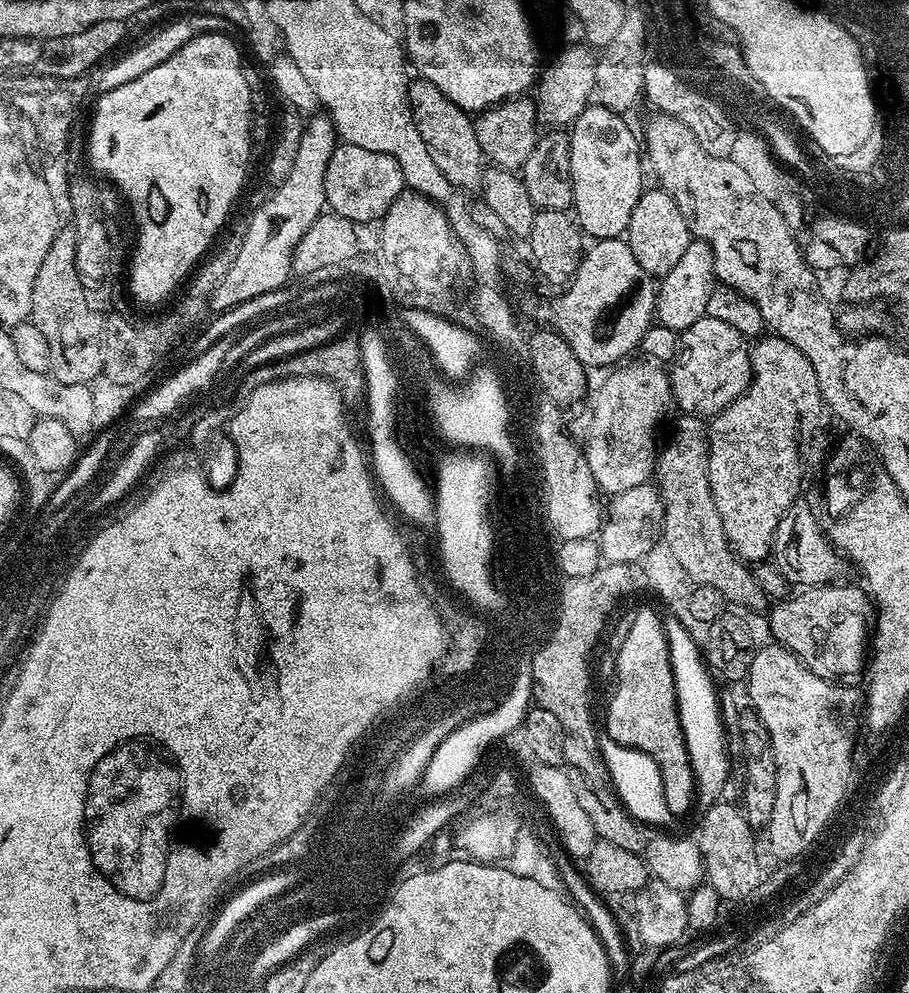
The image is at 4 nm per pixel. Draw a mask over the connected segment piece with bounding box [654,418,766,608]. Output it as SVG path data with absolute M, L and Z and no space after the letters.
M700 418L681 419L673 426L668 441L665 444L663 441L654 469L654 484L659 488L665 504L662 544L673 549L679 570L689 581L693 580L691 582L693 585L714 586L714 590L718 590L718 594L722 594L729 605L737 604L740 608L760 608L766 603L764 590L756 580L755 571L728 545L726 530L722 526L722 518L718 514L718 506L714 506L714 498L710 490L710 474L708 473L709 425Z

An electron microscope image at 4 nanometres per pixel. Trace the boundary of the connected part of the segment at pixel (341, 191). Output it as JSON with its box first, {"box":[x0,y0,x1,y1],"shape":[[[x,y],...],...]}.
{"box":[324,142,406,224],"shape":[[[343,142],[337,143],[334,154],[330,154],[330,166],[326,166],[324,185],[327,207],[337,212],[342,219],[352,220],[356,224],[371,224],[372,221],[382,218],[406,188],[402,166],[394,158],[390,158],[390,154],[382,154],[378,150],[366,150],[362,146]]]}

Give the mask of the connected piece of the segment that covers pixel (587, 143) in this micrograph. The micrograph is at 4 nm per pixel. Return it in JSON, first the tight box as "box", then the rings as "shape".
{"box":[568,102,646,240],"shape":[[[592,102],[570,125],[568,141],[570,142],[570,174],[574,190],[572,199],[574,216],[581,229],[596,240],[615,240],[627,233],[630,214],[634,214],[634,206],[638,206],[638,198],[646,188],[646,183],[644,184],[646,168],[642,163],[642,144],[637,133],[636,136],[632,133],[631,126],[624,119],[625,117],[621,113],[612,112],[603,105]]]}

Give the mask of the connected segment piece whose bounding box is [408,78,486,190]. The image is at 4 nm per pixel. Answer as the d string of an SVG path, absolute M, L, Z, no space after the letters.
M423 78L408 81L408 108L412 111L412 121L430 150L430 158L438 165L438 170L450 181L453 189L476 188L484 183L486 161L484 152L478 146L478 134L474 134L474 120L469 113L457 106L434 82Z

